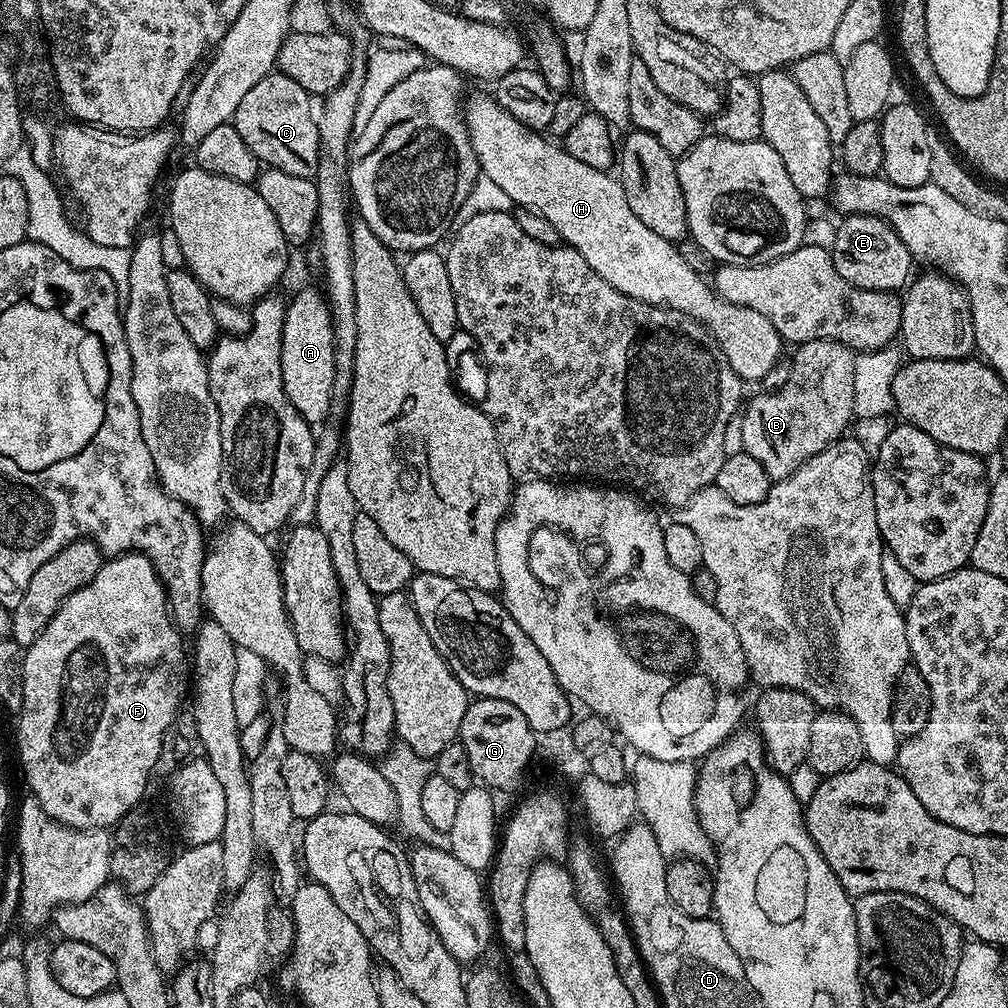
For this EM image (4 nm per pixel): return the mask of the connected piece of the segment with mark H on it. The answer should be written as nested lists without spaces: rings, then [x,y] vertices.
[[[491,95],[474,97],[463,105],[462,111],[481,173],[510,194],[513,205],[534,210],[546,222],[554,222],[561,241],[578,250],[590,270],[606,278],[614,290],[644,304],[684,312],[703,324],[741,381],[760,382],[781,363],[782,338],[770,318],[717,296],[715,287],[690,268],[673,241],[658,238],[630,210],[630,202],[626,202],[626,194],[615,175],[578,162],[559,143],[537,129],[527,128],[514,114],[502,110]]]

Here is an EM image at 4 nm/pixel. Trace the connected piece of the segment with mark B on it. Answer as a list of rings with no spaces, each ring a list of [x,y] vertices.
[[[811,340],[799,345],[795,352],[786,384],[776,392],[761,391],[742,412],[744,451],[762,462],[762,470],[774,482],[794,474],[814,454],[835,444],[854,420],[857,353],[833,340]]]

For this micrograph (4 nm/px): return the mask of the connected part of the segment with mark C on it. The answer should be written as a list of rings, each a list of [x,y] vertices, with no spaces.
[[[279,70],[269,71],[261,75],[258,86],[238,102],[238,110],[232,115],[231,124],[236,127],[238,134],[242,134],[242,142],[250,146],[261,165],[278,170],[286,170],[286,174],[298,174],[309,178],[315,177],[320,165],[320,135],[316,125],[317,113],[314,111],[313,97],[294,78]]]

